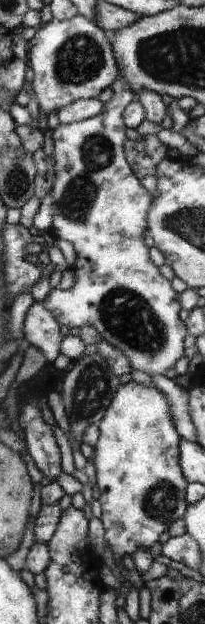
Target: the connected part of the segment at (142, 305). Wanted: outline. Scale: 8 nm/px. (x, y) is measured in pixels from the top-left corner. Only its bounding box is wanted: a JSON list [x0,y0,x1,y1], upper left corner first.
[42,75,187,376]

